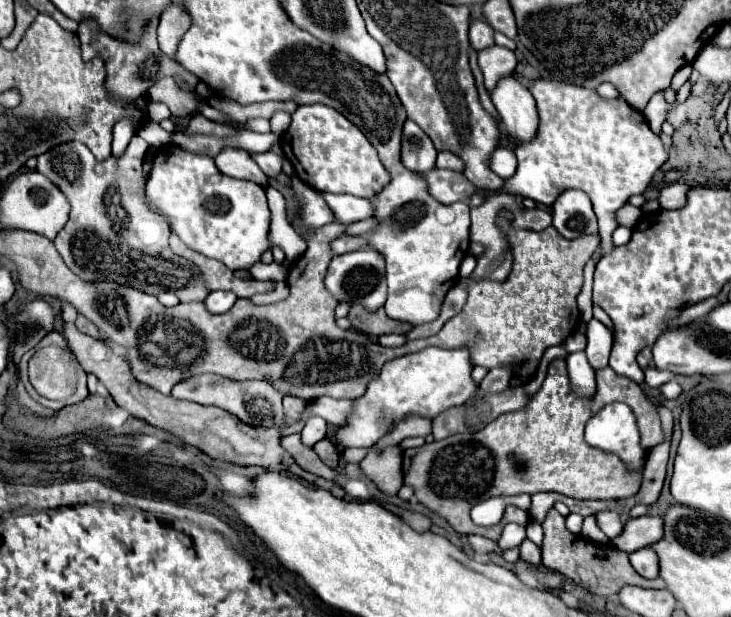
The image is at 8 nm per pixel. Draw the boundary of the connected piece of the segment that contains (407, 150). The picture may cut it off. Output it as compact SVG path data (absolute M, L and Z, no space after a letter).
M407 120L403 126L403 136L401 136L403 166L411 172L425 174L435 168L435 156L437 156L437 150L431 138L415 122Z

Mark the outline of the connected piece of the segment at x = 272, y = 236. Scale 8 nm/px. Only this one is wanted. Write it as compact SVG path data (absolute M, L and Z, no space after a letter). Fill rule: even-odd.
M267 186L265 188L269 210L271 210L271 226L269 226L269 242L271 246L279 246L289 260L297 260L305 252L305 240L301 240L291 228L285 216L285 198L279 190Z

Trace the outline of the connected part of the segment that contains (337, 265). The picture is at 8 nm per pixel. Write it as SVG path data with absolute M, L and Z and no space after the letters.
M361 248L349 254L335 256L325 274L325 288L329 294L343 304L361 304L365 310L375 312L385 304L387 286L385 286L385 260L371 248Z

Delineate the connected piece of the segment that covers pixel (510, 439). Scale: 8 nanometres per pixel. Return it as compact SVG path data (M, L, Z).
M565 360L551 362L543 386L531 398L529 406L525 406L525 410L503 414L475 434L455 434L411 450L409 460L403 458L403 484L411 486L415 498L431 512L445 518L455 532L479 534L491 540L501 536L507 522L525 526L529 518L527 512L507 506L503 520L497 526L475 526L469 518L469 510L487 498L559 492L581 500L617 500L637 494L641 472L629 472L617 454L589 446L583 438L583 430L589 418L593 418L605 404L625 402L629 408L633 408L637 418L641 444L651 450L653 446L665 442L657 408L645 398L637 382L615 374L609 370L609 366L595 374L595 396L593 400L583 400L571 392Z

